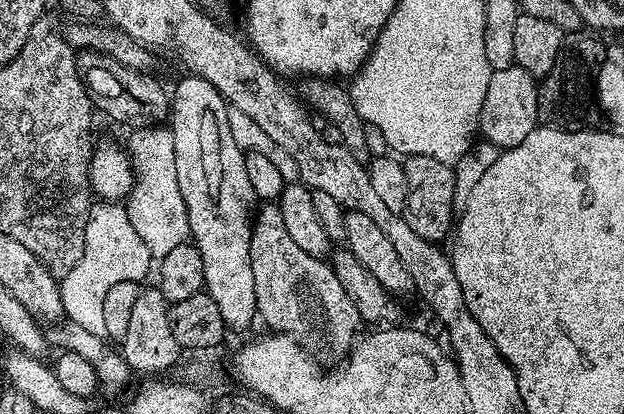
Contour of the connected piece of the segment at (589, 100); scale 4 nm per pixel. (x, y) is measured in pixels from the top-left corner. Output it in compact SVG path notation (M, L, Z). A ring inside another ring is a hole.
M586 30L565 33L562 51L556 54L556 62L550 73L541 77L538 84L538 118L543 125L551 128L565 128L567 132L584 132L595 127L600 120L600 109L594 94L594 78L598 71L598 63L604 58L607 45L597 40L597 35Z

